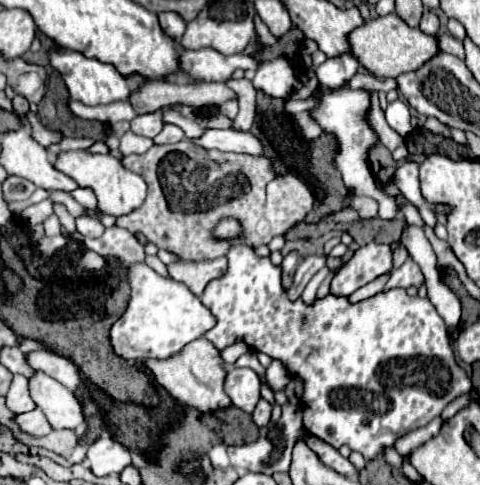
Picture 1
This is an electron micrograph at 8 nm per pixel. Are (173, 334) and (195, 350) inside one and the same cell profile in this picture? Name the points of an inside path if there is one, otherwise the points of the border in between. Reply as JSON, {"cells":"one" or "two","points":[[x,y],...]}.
{"cells":"two","points":[[144,361],[164,360],[175,356],[176,353],[179,353],[184,348],[184,345],[187,345],[190,341],[195,341],[198,337],[204,336]]}

